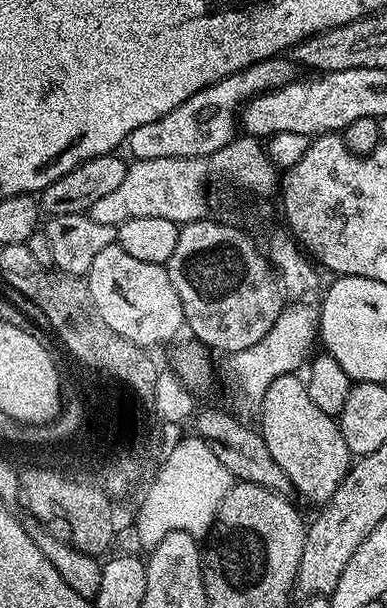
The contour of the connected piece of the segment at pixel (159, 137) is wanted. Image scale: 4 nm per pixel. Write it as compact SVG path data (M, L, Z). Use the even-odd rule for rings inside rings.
M288 58L260 59L247 69L236 71L235 74L220 79L210 87L204 87L199 93L187 97L183 105L159 117L159 121L147 121L147 125L139 125L139 129L135 129L127 140L130 156L133 159L202 159L205 155L223 149L223 145L230 143L238 134L239 108L256 95L263 95L266 91L274 91L292 83L295 78L293 70L294 64Z

